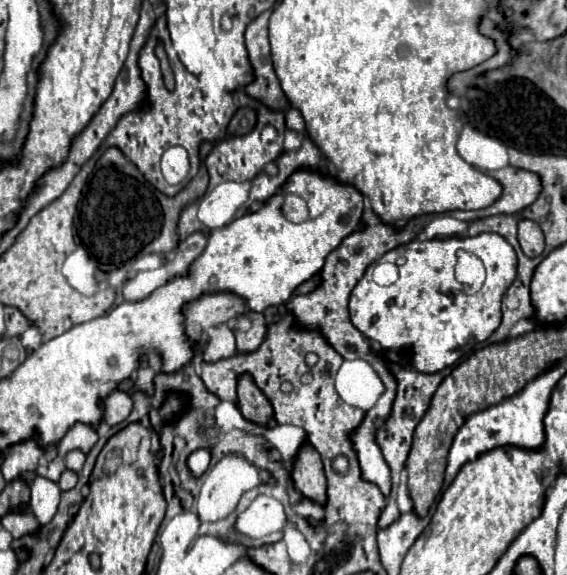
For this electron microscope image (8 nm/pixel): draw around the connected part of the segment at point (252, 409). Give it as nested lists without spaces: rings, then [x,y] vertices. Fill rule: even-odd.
[[[240,375],[236,395],[238,395],[238,409],[246,421],[260,427],[266,427],[272,421],[272,405],[264,397],[264,393],[256,387],[250,375]]]

